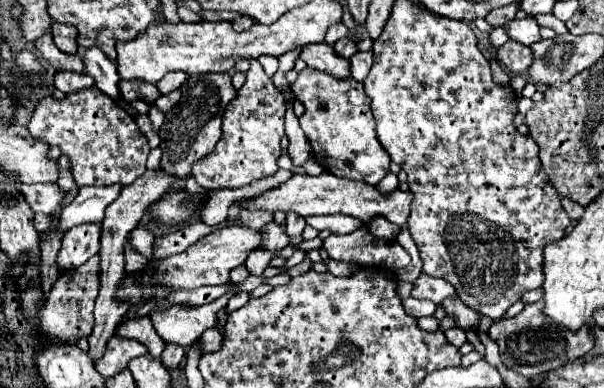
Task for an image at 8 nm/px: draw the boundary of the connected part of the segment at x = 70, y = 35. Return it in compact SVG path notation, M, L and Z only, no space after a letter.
M53 23L51 27L51 35L55 45L63 51L63 53L77 53L77 29L73 29L71 25L61 25L61 23Z

